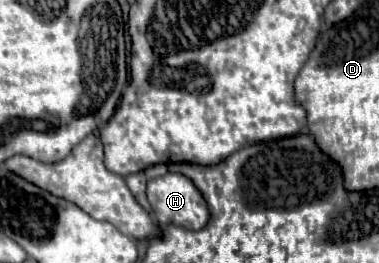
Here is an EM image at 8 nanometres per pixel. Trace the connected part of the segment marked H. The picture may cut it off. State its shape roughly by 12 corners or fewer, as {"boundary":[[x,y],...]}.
{"boundary":[[183,173],[147,183],[161,225],[203,229],[207,201]]}

